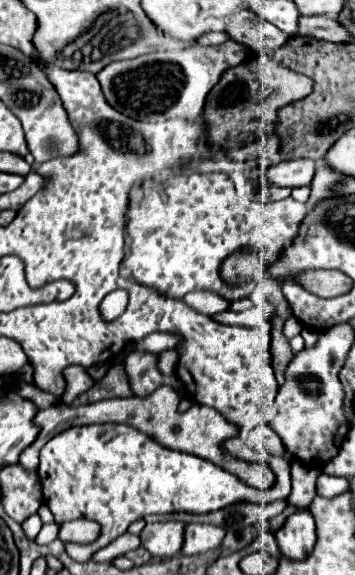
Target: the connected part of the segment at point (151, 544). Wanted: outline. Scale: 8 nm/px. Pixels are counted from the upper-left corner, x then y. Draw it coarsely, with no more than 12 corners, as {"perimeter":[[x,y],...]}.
{"perimeter":[[181,522],[147,524],[141,546],[151,556],[181,552]]}

